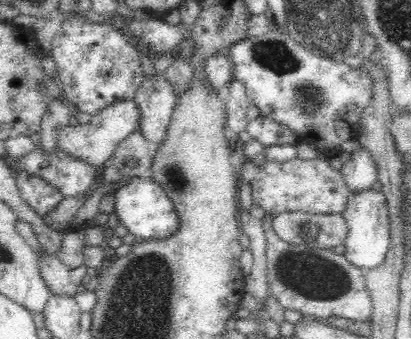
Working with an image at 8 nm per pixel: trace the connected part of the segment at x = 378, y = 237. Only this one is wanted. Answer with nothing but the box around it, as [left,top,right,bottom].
[343,190,390,272]

